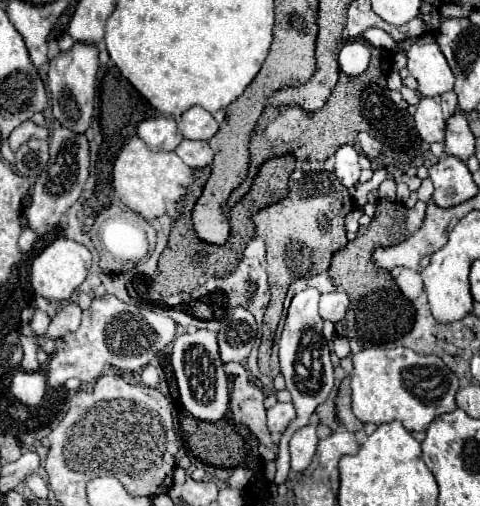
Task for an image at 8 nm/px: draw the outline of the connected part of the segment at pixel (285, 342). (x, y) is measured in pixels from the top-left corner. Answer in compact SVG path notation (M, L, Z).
M307 288L299 294L293 296L287 318L285 318L285 326L279 338L279 362L281 362L281 374L285 378L287 390L293 396L293 406L297 410L295 420L291 422L291 426L285 430L285 434L281 436L279 442L279 454L277 454L277 476L275 476L275 484L285 482L291 466L289 466L289 440L295 434L295 430L303 428L309 424L311 414L317 410L319 404L323 404L333 388L333 364L331 364L331 356L329 356L329 348L327 348L327 340L323 336L323 318L319 316L317 310L317 302L319 302L319 292L313 288Z

